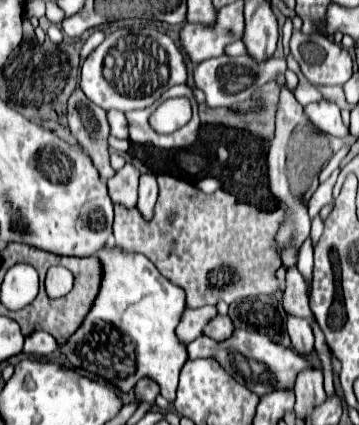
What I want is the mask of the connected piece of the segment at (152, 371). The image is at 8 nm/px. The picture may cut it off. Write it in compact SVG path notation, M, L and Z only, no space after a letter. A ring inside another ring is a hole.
M100 250L96 254L104 268L102 292L94 302L94 310L70 340L60 346L48 332L34 332L24 342L27 355L47 356L62 348L74 368L106 376L106 380L122 392L130 392L144 376L160 384L160 392L174 402L178 374L188 360L186 344L176 336L176 326L186 310L186 292L168 282L158 268L140 254Z

